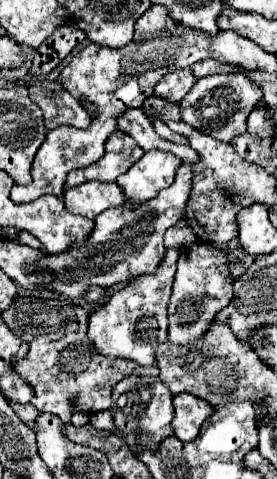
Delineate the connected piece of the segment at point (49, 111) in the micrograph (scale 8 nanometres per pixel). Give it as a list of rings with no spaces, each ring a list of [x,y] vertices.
[[[36,80],[28,86],[30,100],[38,104],[44,112],[44,124],[46,130],[58,128],[62,124],[74,126],[74,128],[88,128],[90,116],[84,112],[84,106],[70,96],[64,88],[60,88],[58,82],[52,80]]]

